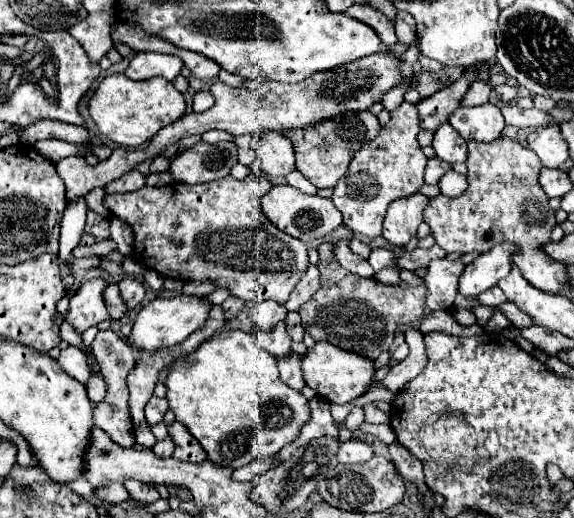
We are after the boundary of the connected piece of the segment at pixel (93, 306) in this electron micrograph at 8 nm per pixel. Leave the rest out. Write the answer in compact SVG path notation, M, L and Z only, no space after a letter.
M93 279L79 287L77 295L71 297L69 311L65 315L67 323L77 331L83 333L85 329L109 319L101 291L107 287L107 281Z

